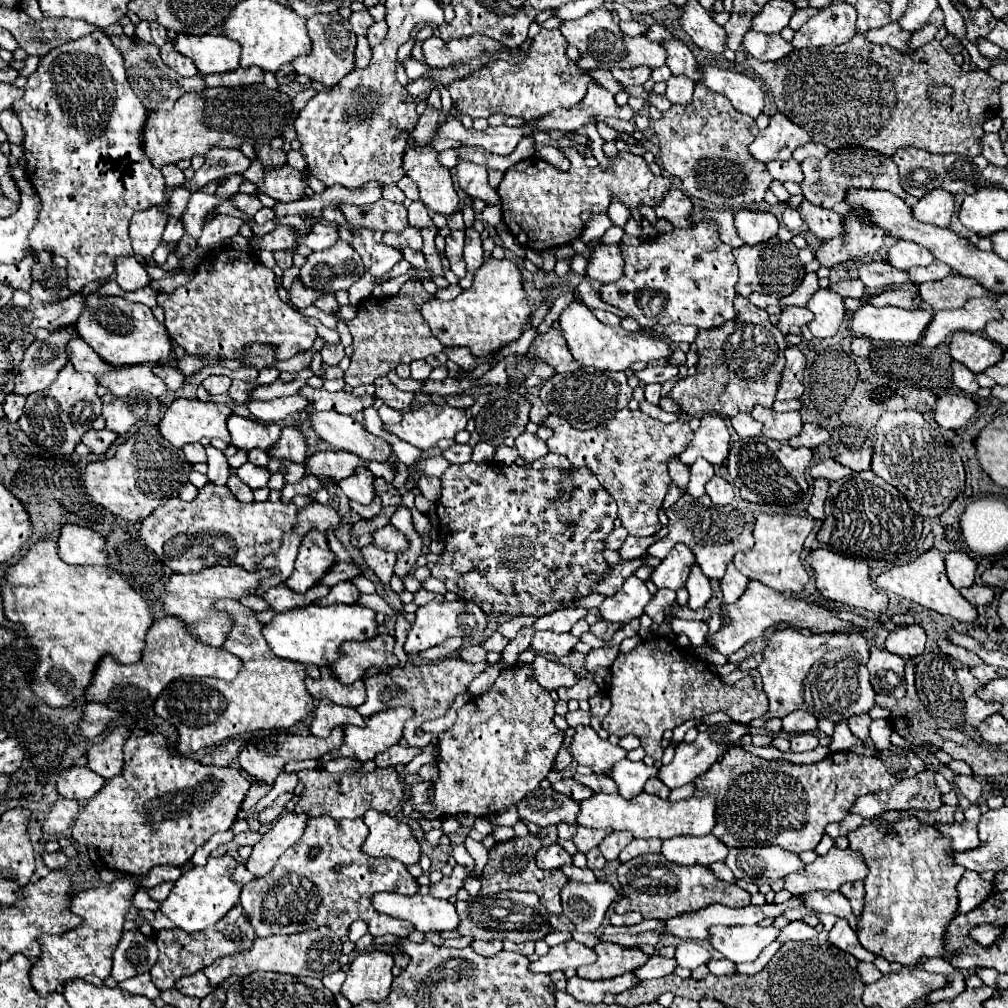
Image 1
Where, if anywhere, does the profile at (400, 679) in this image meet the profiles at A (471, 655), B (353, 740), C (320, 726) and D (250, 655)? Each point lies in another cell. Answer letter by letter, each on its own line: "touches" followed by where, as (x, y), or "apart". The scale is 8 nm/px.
A: touches (472, 662)
B: touches (395, 707)
C: touches (360, 713)
D: apart

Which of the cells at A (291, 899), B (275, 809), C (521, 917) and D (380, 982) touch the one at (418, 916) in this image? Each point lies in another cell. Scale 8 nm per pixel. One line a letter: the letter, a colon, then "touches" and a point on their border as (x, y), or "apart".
A: touches (386, 913)
B: apart
C: touches (458, 916)
D: apart

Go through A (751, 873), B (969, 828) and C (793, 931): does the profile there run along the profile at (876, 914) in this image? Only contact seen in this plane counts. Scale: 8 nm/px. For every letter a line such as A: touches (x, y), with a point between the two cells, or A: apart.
A: apart
B: touches (944, 836)
C: apart

